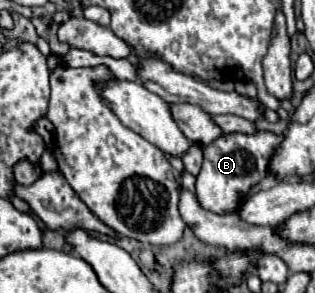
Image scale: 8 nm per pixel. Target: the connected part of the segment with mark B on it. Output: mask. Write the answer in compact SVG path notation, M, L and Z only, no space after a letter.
M256 131L252 135L244 133L230 133L218 137L204 147L204 163L196 177L196 197L198 203L212 213L230 213L238 209L240 193L246 195L252 185L260 183L268 175L268 163L282 139L270 131Z

